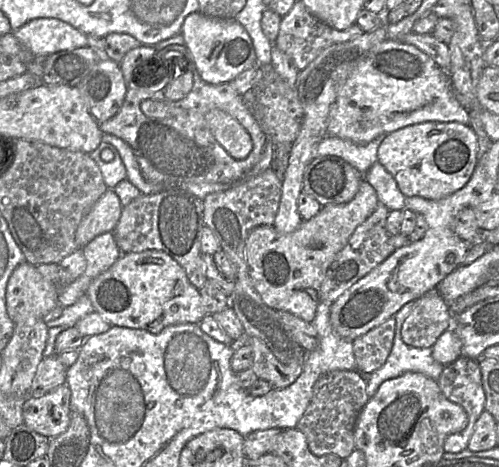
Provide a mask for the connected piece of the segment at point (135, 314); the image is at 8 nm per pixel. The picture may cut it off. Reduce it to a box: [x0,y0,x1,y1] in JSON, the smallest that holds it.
[86,250,206,334]

